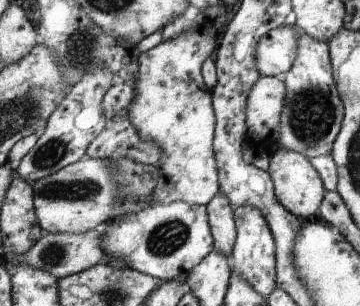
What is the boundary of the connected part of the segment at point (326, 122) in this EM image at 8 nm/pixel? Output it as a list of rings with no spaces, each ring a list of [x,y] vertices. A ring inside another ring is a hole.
[[[304,31],[299,41],[298,60],[289,73],[284,75],[287,85],[286,108],[282,113],[283,131],[279,144],[315,159],[333,154],[340,123],[344,114],[341,98],[338,96],[334,76],[330,45],[317,41]]]

